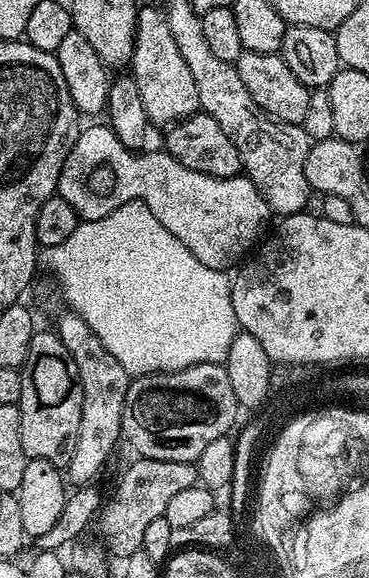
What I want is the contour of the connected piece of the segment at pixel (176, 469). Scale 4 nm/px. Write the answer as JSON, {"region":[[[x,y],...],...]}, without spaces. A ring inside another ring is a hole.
{"region":[[[137,458],[134,461],[134,464],[122,474],[121,481],[117,484],[117,490],[113,498],[110,502],[108,499],[108,502],[99,513],[99,524],[101,520],[100,539],[103,541],[105,548],[112,555],[114,552],[119,558],[126,558],[132,552],[141,550],[143,534],[147,530],[147,526],[151,522],[155,522],[155,518],[164,516],[167,510],[167,502],[171,502],[171,498],[175,498],[175,494],[192,488],[198,483],[196,463],[163,462],[162,460],[147,460],[144,458]]]}

